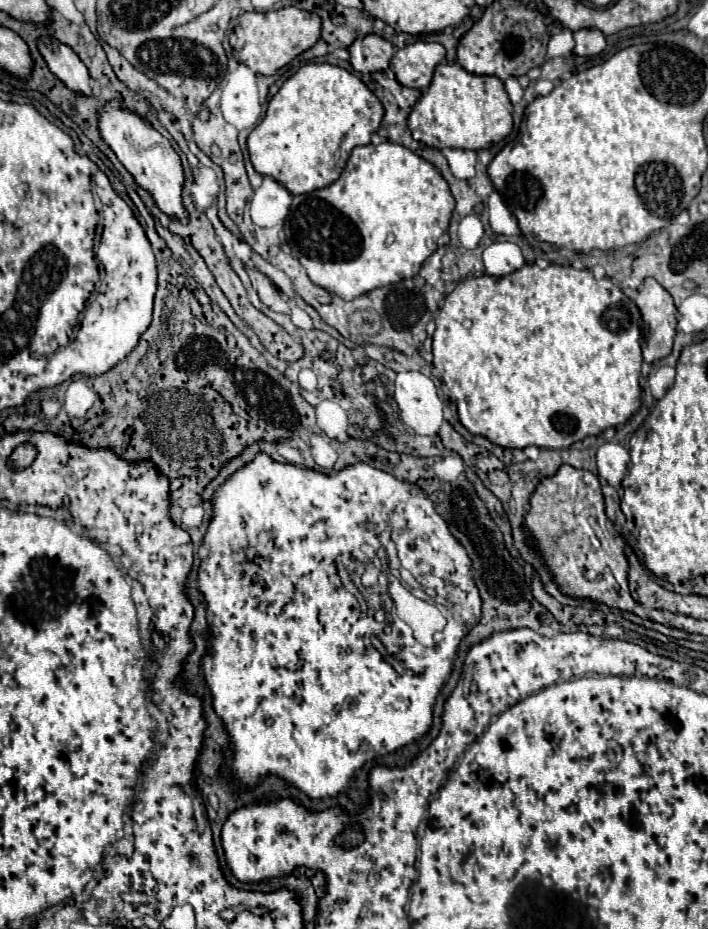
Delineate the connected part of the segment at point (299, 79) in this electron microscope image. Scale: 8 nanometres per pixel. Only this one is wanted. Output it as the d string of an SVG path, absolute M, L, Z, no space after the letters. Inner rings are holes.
M304 64L292 74L268 102L268 110L260 124L250 132L246 144L254 170L280 182L290 194L308 194L336 182L348 162L352 148L370 144L370 136L380 128L384 118L382 102L366 88L366 84L348 70L332 64Z

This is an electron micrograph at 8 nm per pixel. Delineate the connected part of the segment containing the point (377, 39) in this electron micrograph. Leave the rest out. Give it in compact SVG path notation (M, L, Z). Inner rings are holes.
M368 34L362 40L355 40L348 48L348 52L352 68L362 74L368 74L388 70L390 60L394 56L394 46L378 34Z

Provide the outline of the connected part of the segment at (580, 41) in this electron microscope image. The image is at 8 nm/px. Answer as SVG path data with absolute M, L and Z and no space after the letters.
M586 28L586 30L576 30L574 32L574 54L576 56L596 56L606 48L606 38L600 30L596 28Z

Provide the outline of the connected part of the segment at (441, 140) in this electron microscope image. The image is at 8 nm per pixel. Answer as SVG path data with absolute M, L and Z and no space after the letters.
M458 62L440 64L434 70L432 84L410 112L408 128L414 140L438 150L482 150L504 140L512 132L512 102L500 78L468 74Z

